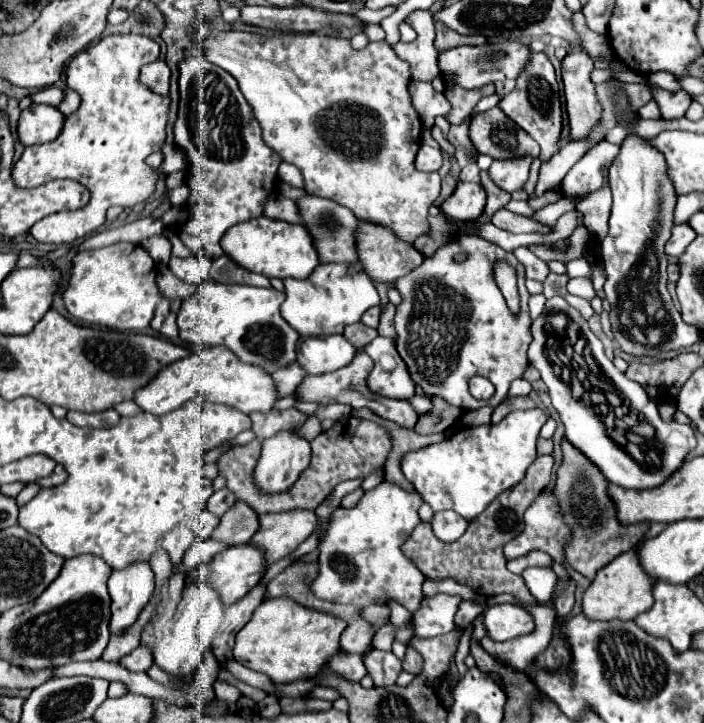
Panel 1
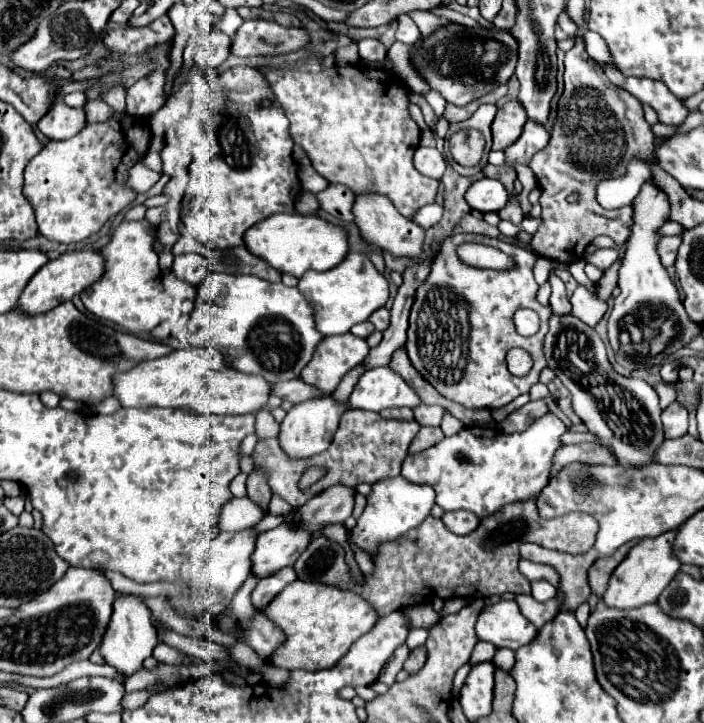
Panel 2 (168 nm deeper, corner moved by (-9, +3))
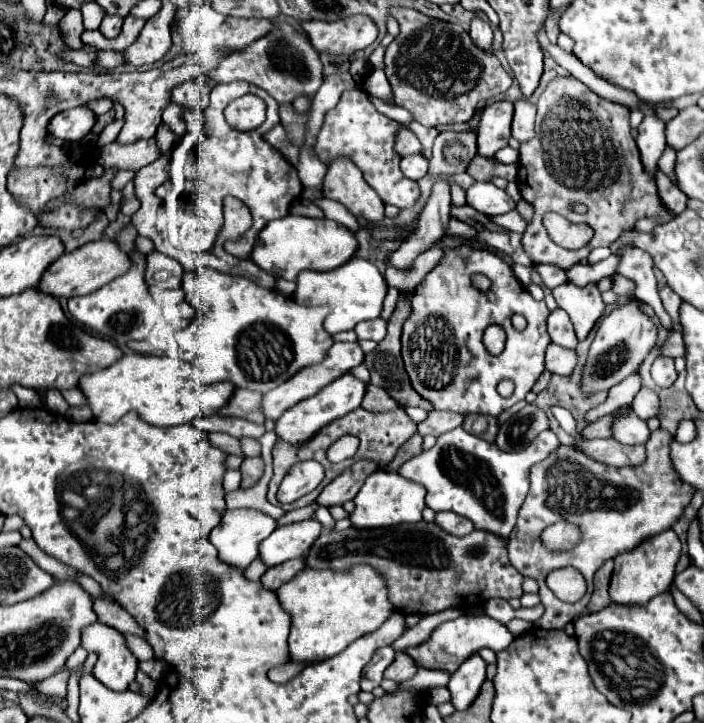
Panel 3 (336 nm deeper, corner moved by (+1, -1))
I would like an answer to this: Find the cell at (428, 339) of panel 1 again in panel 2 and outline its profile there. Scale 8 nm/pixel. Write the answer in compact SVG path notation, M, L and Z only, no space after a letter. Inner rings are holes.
M456 233L442 243L442 251L434 259L428 279L416 293L410 311L406 351L416 371L446 399L472 409L498 409L518 395L528 393L528 389L538 383L540 371L546 367L542 345L552 309L550 305L540 305L536 299L538 283L532 277L534 261L534 251L484 235ZM464 241L484 243L504 251L514 259L514 267L510 271L494 271L464 265L456 255L456 247ZM522 307L540 315L540 331L534 337L516 333L512 315ZM512 347L522 347L534 361L530 373L524 377L514 377L506 367L506 353Z

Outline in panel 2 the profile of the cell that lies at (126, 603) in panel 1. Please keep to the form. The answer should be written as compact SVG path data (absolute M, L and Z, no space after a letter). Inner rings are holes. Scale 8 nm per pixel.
M134 595L116 599L112 619L104 633L104 641L100 643L100 655L104 657L104 661L112 665L118 673L122 673L126 679L132 673L142 669L144 659L152 655L152 649L156 647L156 643L158 643L158 637L150 619L150 609L142 603L142 599Z

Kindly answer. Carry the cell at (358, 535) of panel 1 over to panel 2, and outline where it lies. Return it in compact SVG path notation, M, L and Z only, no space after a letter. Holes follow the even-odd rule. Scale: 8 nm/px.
M402 475L378 481L376 485L372 485L372 493L368 495L368 505L360 515L356 527L352 529L352 539L358 547L374 555L378 543L392 541L398 535L418 527L430 515L432 505L434 505L434 489L430 485L410 483Z

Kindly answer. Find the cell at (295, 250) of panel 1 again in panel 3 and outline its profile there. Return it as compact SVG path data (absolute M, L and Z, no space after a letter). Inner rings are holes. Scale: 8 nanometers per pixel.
M286 215L282 219L274 219L258 233L256 245L252 249L250 259L274 275L276 279L296 281L298 273L304 269L310 271L332 271L334 267L344 265L358 249L358 241L350 229L332 221L332 219L310 219L298 215Z

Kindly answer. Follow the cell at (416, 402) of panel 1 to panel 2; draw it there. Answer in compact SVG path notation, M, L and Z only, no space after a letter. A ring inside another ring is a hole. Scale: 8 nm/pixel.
M446 413L444 419L442 419L442 423L440 423L440 429L442 429L444 435L454 435L454 433L458 433L462 427L464 427L464 425L462 425L456 417L452 417L450 413Z

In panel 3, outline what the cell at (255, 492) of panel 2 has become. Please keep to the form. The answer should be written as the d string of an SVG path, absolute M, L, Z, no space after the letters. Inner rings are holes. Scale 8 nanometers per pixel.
M254 457L254 459L246 459L240 467L242 473L242 489L248 489L252 485L256 485L264 473L264 461L262 457Z

